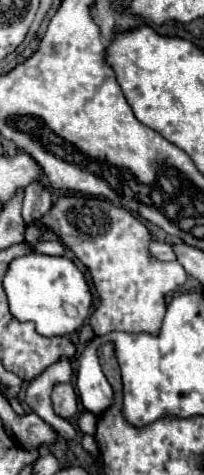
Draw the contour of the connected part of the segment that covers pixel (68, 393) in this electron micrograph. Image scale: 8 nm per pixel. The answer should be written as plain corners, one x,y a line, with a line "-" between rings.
56,384
52,390
52,406
54,412
62,418
70,418
76,414
78,410
78,402
76,402
76,392
72,388
72,384

